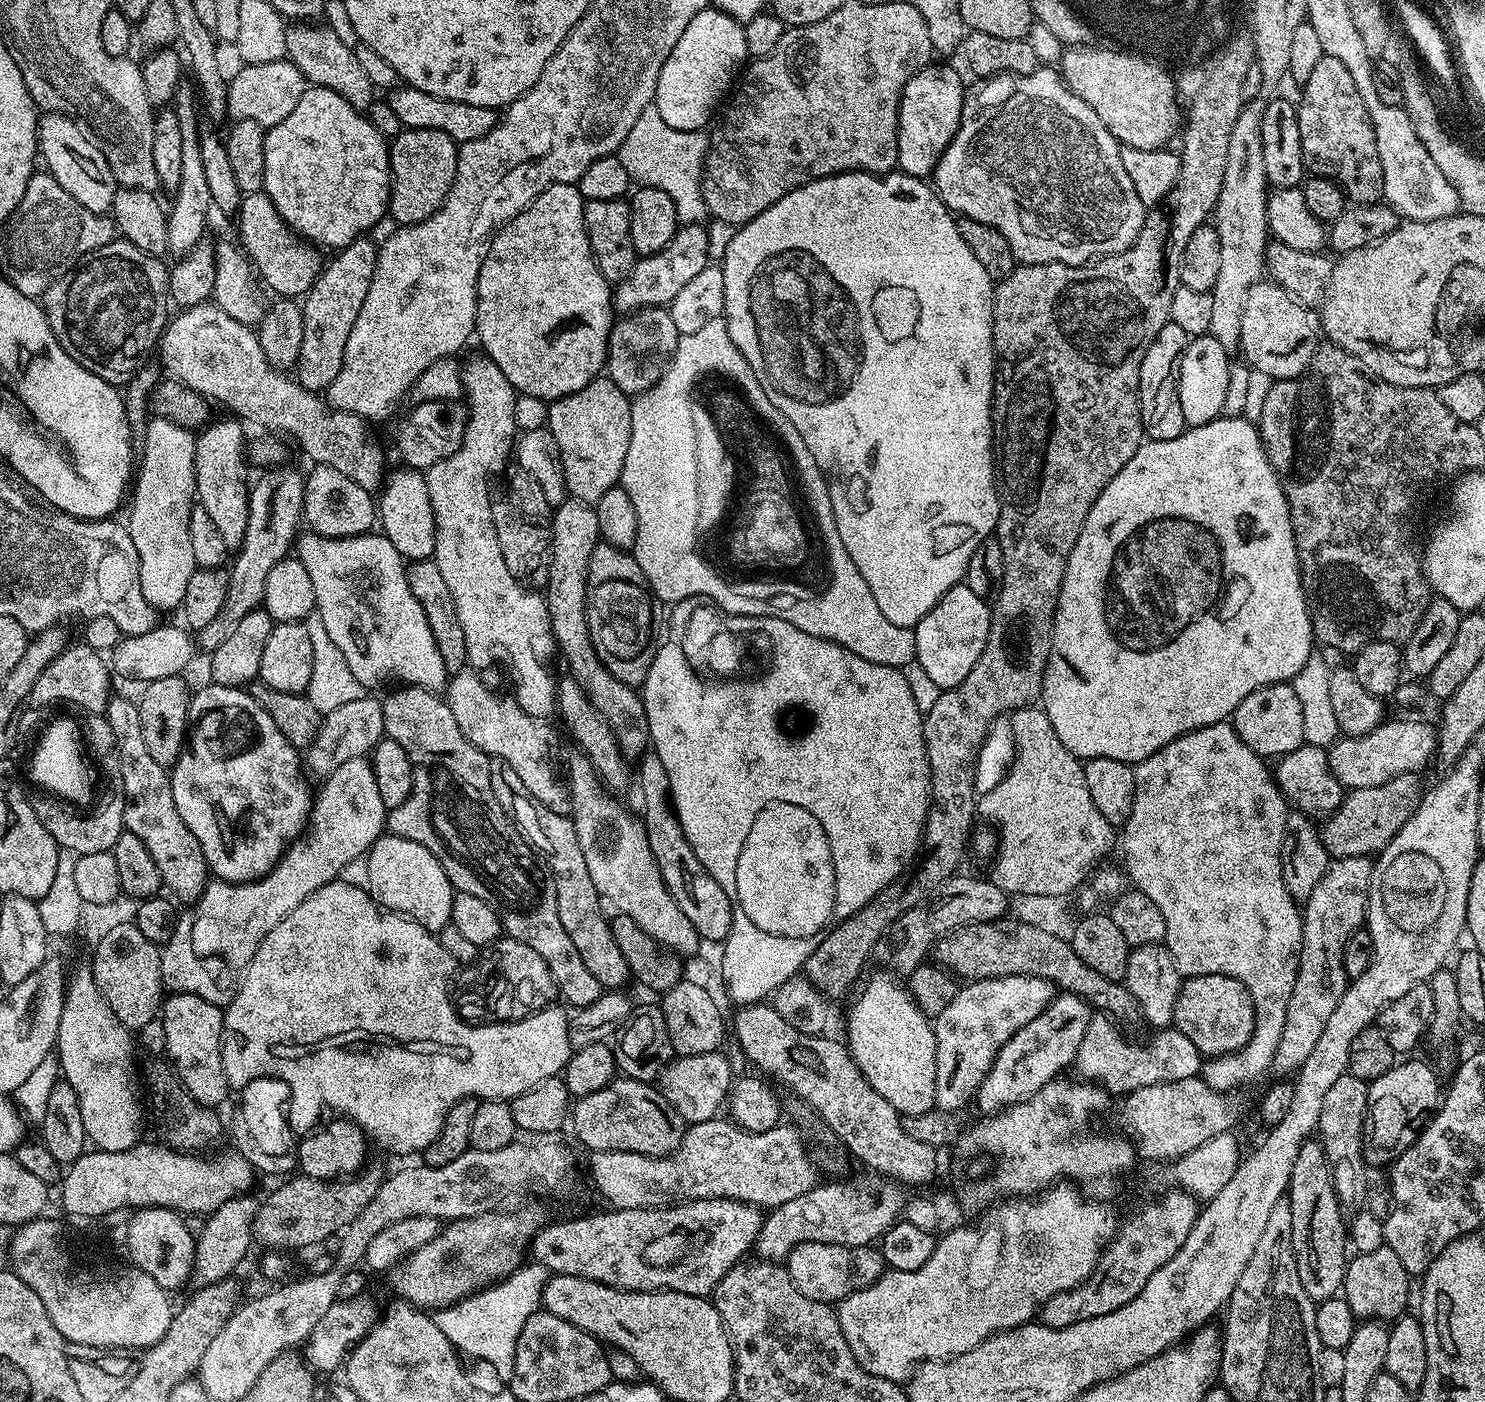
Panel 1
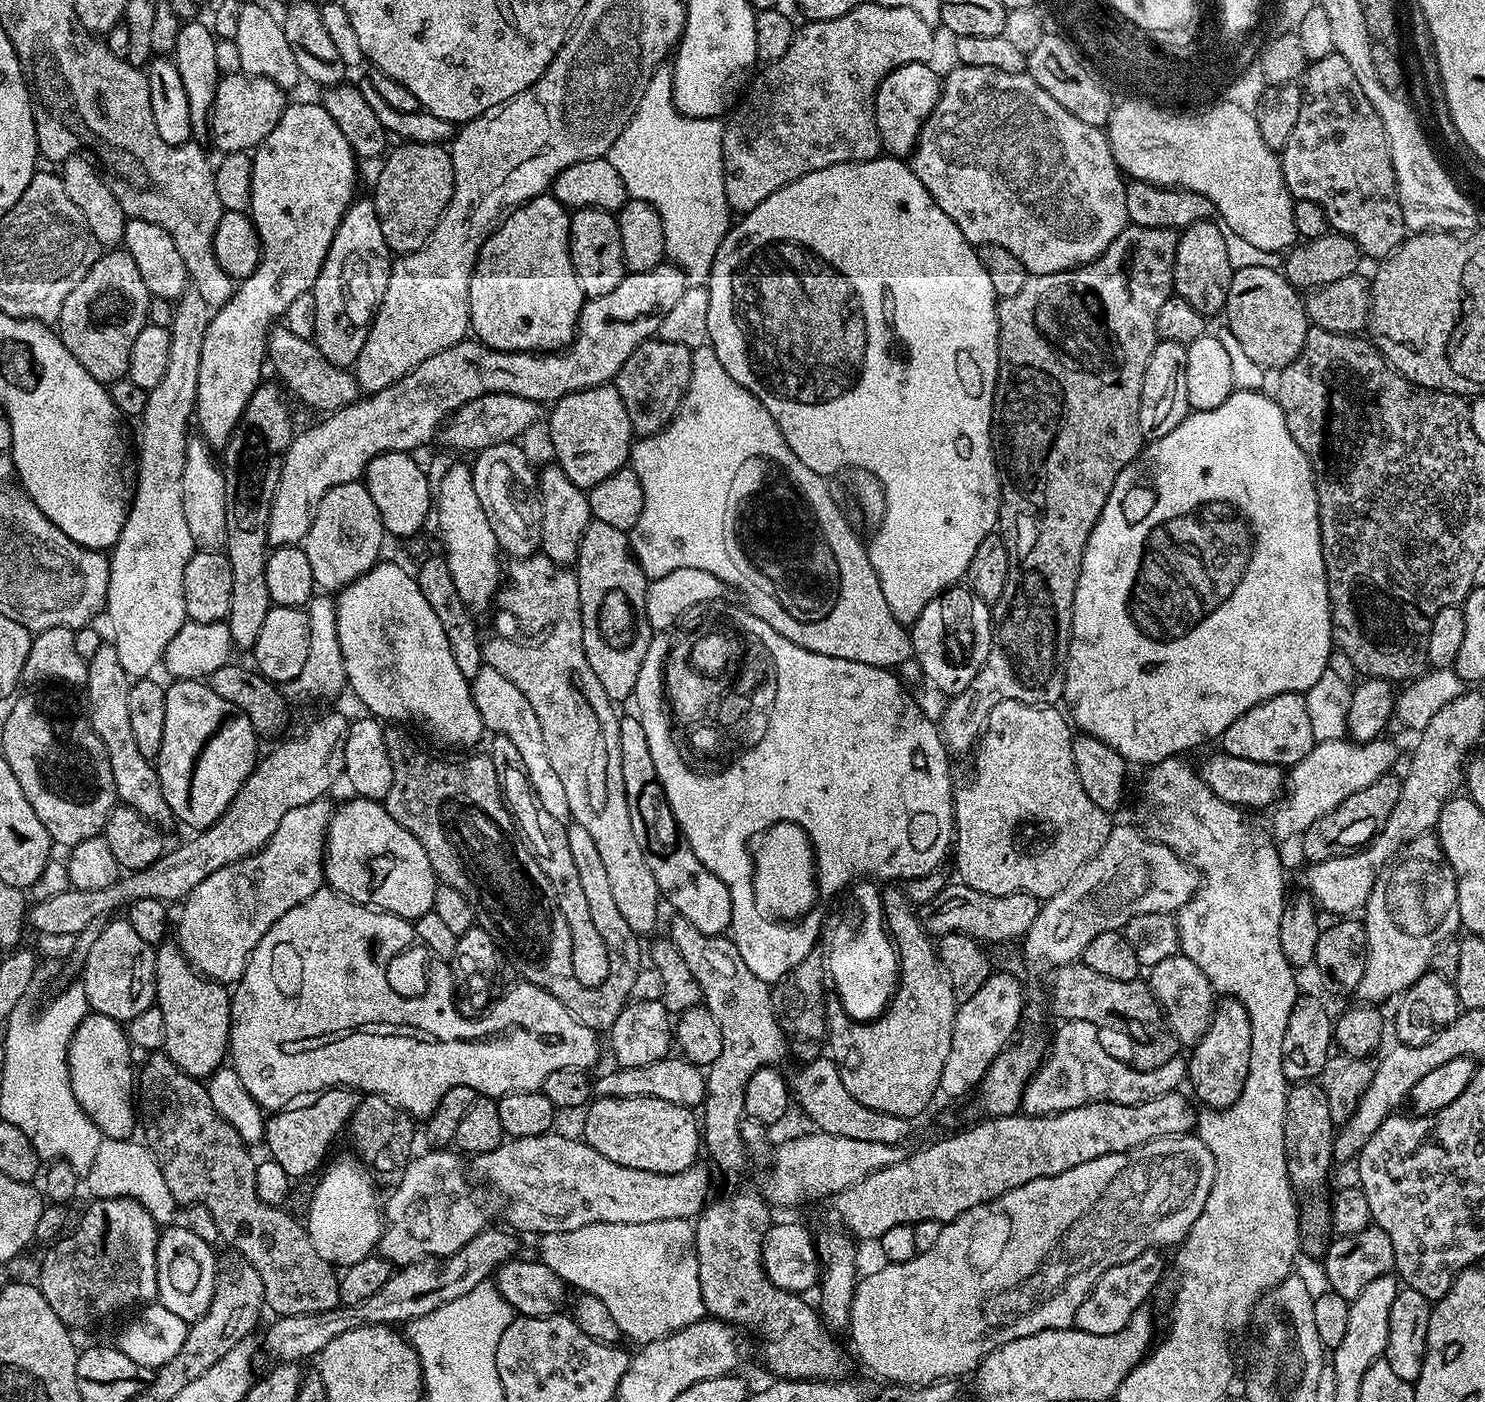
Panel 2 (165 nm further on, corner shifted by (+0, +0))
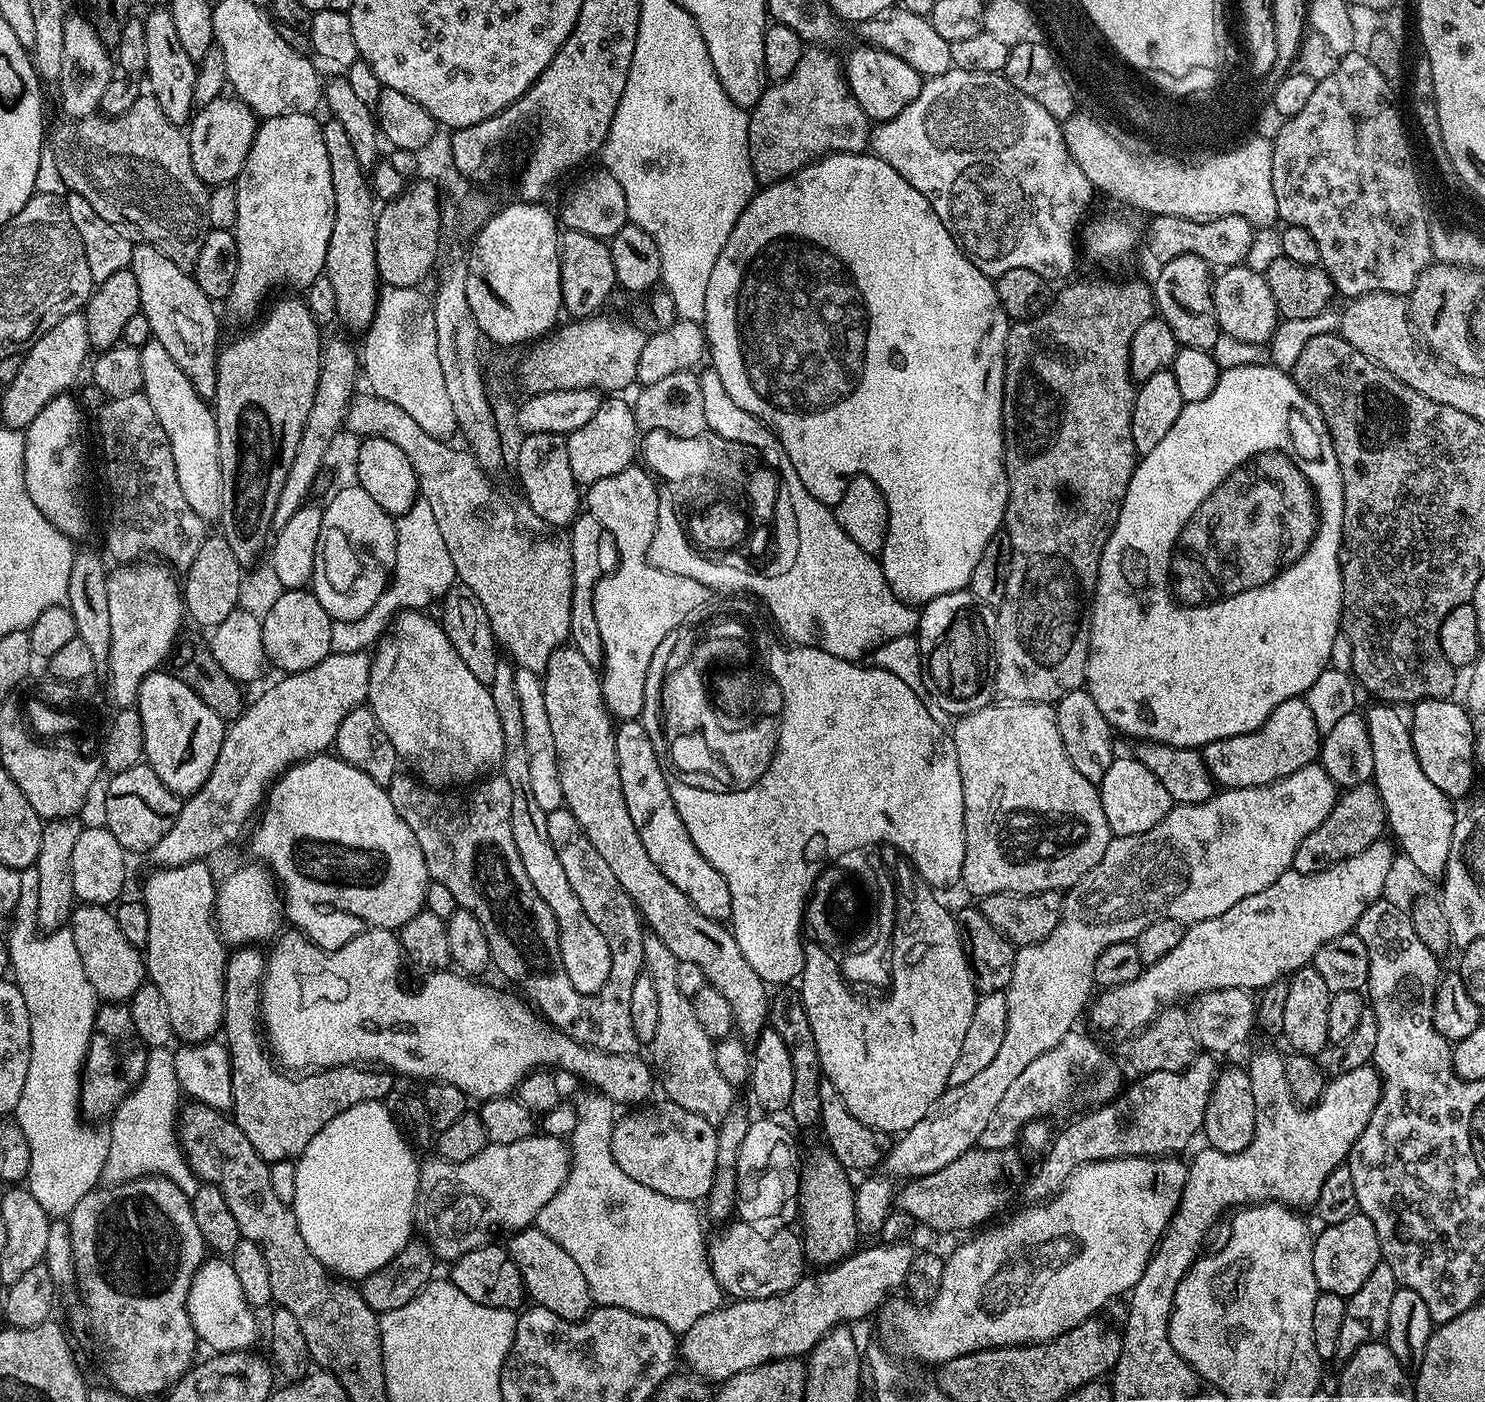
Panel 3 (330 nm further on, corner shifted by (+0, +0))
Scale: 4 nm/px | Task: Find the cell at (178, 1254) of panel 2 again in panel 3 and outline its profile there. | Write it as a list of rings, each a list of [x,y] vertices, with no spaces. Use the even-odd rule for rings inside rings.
[[[205,1259],[190,1282],[186,1306],[197,1341],[201,1345],[209,1344],[213,1353],[248,1352],[252,1348],[256,1340],[257,1313],[244,1297],[242,1282],[238,1282],[234,1266],[227,1259]]]

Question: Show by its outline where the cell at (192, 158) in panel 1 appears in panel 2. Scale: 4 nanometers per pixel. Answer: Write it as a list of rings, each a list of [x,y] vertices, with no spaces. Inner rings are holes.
[[[189,286],[189,287],[185,288],[183,296],[180,297],[178,303],[175,305],[175,310],[176,310],[176,313],[174,314],[174,318],[172,319],[172,327],[170,329],[170,350],[168,351],[168,365],[166,365],[164,367],[164,373],[162,374],[162,382],[158,382],[158,386],[154,386],[148,392],[148,401],[146,402],[146,406],[144,407],[144,414],[142,417],[142,423],[144,423],[144,425],[142,425],[140,428],[140,468],[139,468],[139,464],[138,464],[138,471],[135,473],[135,476],[134,476],[134,491],[132,494],[132,503],[129,505],[127,520],[124,523],[123,530],[121,530],[121,532],[120,532],[119,541],[116,543],[115,547],[112,549],[111,554],[110,554],[110,559],[109,559],[108,586],[107,586],[107,594],[105,596],[106,614],[108,612],[109,616],[110,616],[110,622],[112,624],[112,632],[114,634],[114,637],[112,637],[112,638],[116,645],[116,649],[118,650],[118,658],[121,659],[123,669],[126,670],[126,672],[130,678],[149,677],[153,673],[151,671],[155,667],[158,668],[159,664],[163,661],[166,646],[168,646],[170,644],[170,642],[173,640],[175,634],[178,632],[178,630],[181,629],[181,626],[183,626],[184,623],[187,623],[187,620],[188,620],[187,616],[185,614],[185,587],[184,587],[184,585],[182,585],[182,579],[185,577],[186,563],[189,562],[193,553],[196,551],[196,547],[195,547],[192,537],[190,535],[190,530],[187,529],[185,515],[182,512],[182,470],[186,466],[186,450],[188,449],[188,442],[190,439],[190,433],[188,433],[188,423],[190,423],[190,422],[193,423],[194,413],[196,410],[196,395],[198,394],[198,362],[202,362],[202,338],[206,334],[206,326],[209,324],[210,321],[212,321],[213,309],[208,308],[206,306],[206,302],[202,302],[202,294],[198,294],[198,290],[196,288]]]

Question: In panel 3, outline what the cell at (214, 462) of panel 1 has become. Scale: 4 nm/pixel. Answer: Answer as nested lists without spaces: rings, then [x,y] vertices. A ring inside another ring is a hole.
[[[311,112],[267,117],[257,127],[250,154],[246,154],[240,177],[234,181],[238,194],[238,218],[234,229],[238,266],[226,305],[240,320],[251,321],[261,311],[262,305],[269,299],[271,288],[289,284],[292,288],[306,290],[323,273],[336,203],[334,182],[330,182],[330,158],[326,158],[326,144],[322,142],[322,124],[316,118]]]

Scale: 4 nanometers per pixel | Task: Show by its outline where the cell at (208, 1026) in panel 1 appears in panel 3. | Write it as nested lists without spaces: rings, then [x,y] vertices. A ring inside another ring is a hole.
[[[203,860],[177,868],[155,869],[156,873],[144,884],[142,899],[150,914],[150,942],[146,949],[146,976],[166,1001],[170,1013],[172,1035],[177,1041],[201,1044],[211,1041],[221,1031],[224,1022],[224,966],[226,945],[214,923],[217,877],[212,877],[209,865]]]

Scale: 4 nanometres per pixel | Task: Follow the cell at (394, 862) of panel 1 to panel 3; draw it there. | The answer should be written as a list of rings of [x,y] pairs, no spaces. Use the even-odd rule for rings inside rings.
[[[335,754],[309,756],[308,759],[287,768],[284,771],[284,775],[279,777],[278,782],[273,783],[266,793],[266,803],[263,805],[263,808],[259,813],[259,816],[261,815],[260,821],[257,822],[256,829],[252,832],[252,852],[257,856],[253,857],[257,861],[263,862],[266,865],[267,871],[272,873],[279,891],[282,893],[283,915],[286,917],[286,920],[292,923],[289,925],[295,931],[304,933],[319,948],[323,948],[326,952],[332,952],[335,948],[340,947],[342,943],[342,935],[340,936],[340,912],[344,916],[353,916],[354,919],[361,920],[364,923],[361,925],[368,928],[399,930],[403,924],[410,922],[410,918],[414,918],[414,914],[418,914],[424,908],[424,895],[428,889],[430,877],[426,862],[422,858],[422,846],[418,846],[418,838],[414,838],[410,826],[406,826],[406,822],[402,822],[402,818],[394,810],[394,802],[390,802],[387,787],[374,782],[374,778],[362,774],[362,770],[350,766],[345,760],[340,759]]]

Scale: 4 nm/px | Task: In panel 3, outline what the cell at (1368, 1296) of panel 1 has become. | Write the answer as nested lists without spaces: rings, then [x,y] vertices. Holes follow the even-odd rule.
[[[1357,1214],[1346,1218],[1346,1222],[1329,1224],[1319,1230],[1320,1237],[1317,1235],[1312,1241],[1312,1265],[1317,1289],[1345,1298],[1354,1295],[1366,1283],[1366,1278],[1370,1278],[1374,1266],[1382,1262],[1378,1230],[1374,1230],[1374,1222]]]

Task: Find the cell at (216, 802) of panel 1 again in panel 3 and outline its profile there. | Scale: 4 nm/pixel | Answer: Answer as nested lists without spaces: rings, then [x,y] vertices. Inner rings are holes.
[[[157,670],[145,677],[137,691],[134,707],[140,714],[144,760],[148,767],[162,778],[174,795],[181,798],[194,795],[202,782],[210,778],[210,770],[214,770],[218,750],[224,741],[226,721],[214,714],[186,682],[168,670]]]

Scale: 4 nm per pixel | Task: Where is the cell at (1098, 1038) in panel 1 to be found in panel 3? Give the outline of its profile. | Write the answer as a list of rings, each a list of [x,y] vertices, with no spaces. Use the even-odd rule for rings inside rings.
[[[1073,1030],[1054,1046],[1054,1050],[1046,1050],[1046,1054],[1038,1054],[1017,1080],[1006,1089],[1006,1095],[1000,1099],[990,1122],[986,1122],[986,1130],[982,1130],[979,1147],[998,1150],[1013,1147],[1024,1127],[1031,1120],[1044,1120],[1051,1112],[1056,1112],[1072,1096],[1080,1075],[1088,1076],[1092,1083],[1092,1096],[1096,1102],[1107,1102],[1116,1099],[1122,1091],[1120,1072],[1116,1064],[1108,1060],[1108,1056],[1081,1030]]]

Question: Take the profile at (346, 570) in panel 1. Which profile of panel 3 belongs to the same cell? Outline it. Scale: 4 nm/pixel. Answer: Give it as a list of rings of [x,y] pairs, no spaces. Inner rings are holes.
[[[420,610],[401,611],[375,645],[371,653],[370,707],[374,718],[378,718],[378,726],[382,726],[382,734],[390,738],[397,757],[403,763],[405,760],[413,768],[409,769],[429,788],[448,790],[456,786],[452,784],[471,785],[481,774],[501,767],[504,759],[502,722],[498,722],[494,711],[489,685],[478,682],[478,678],[466,670],[462,658],[458,658],[458,650],[454,650],[450,638],[446,638],[444,625],[424,615],[428,614]]]

